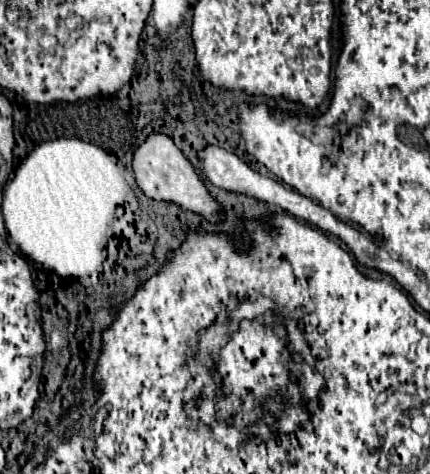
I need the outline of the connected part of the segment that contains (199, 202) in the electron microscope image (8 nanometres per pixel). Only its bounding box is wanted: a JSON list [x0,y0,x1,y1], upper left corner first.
[132,134,220,222]

